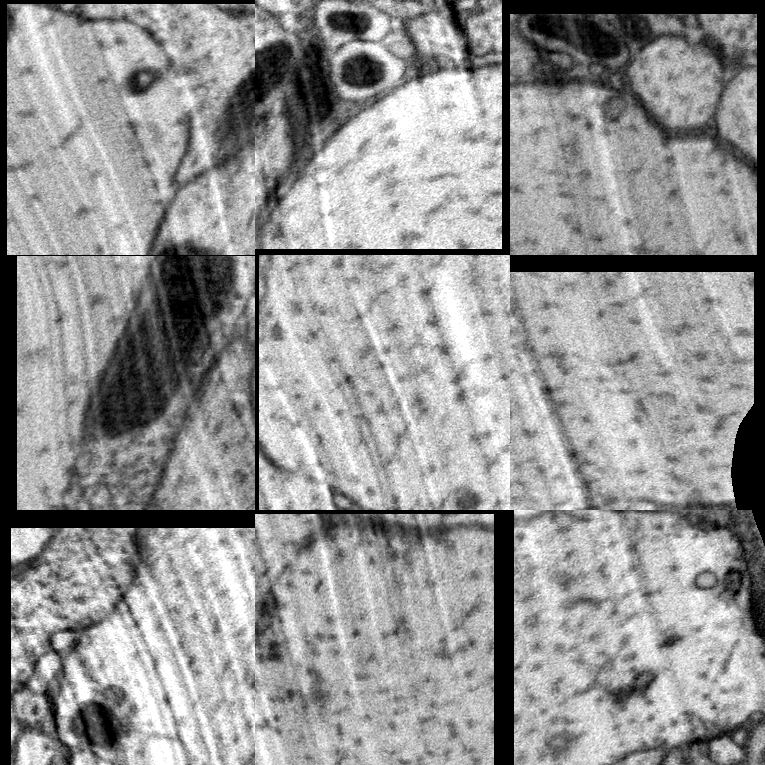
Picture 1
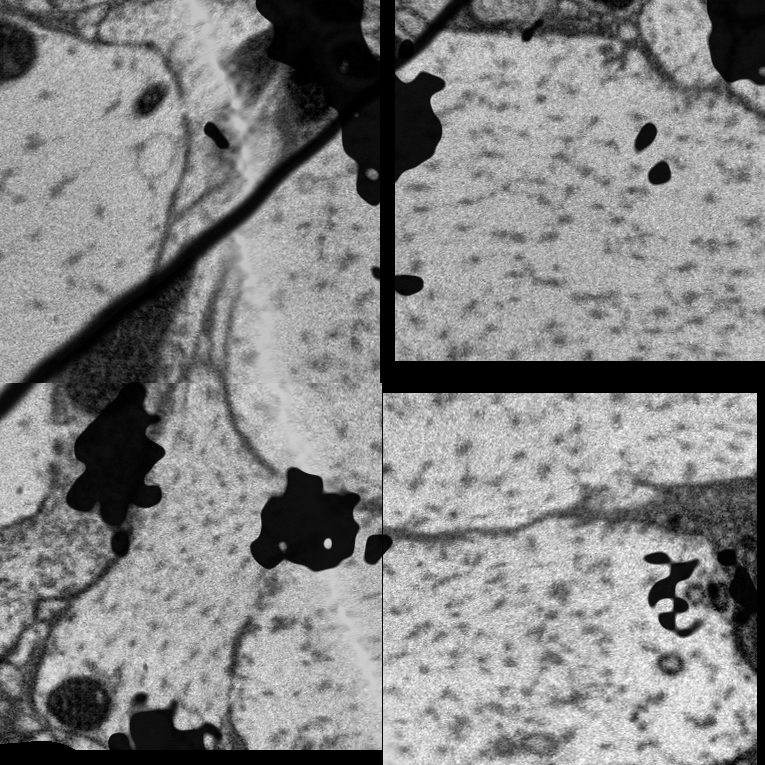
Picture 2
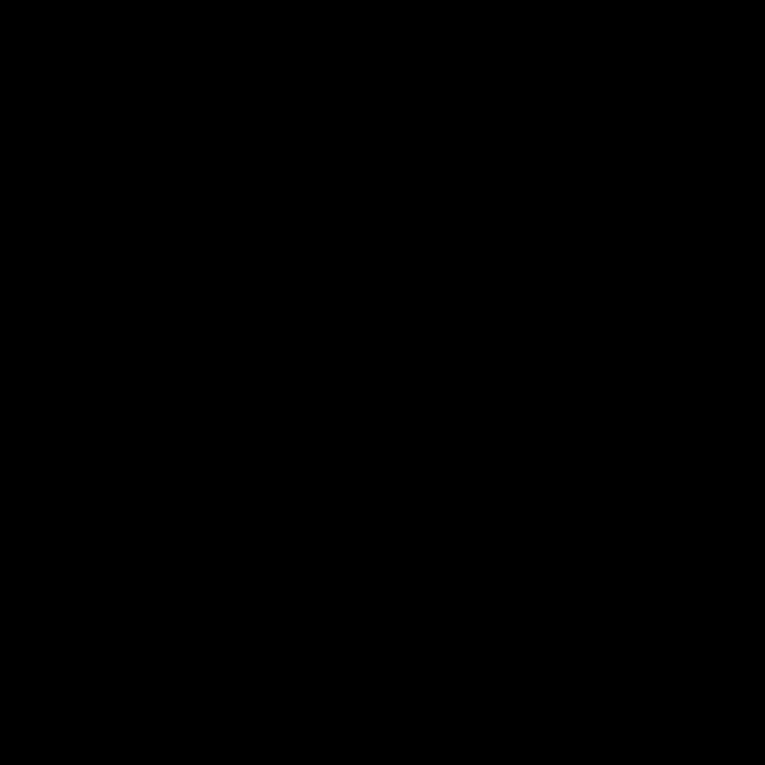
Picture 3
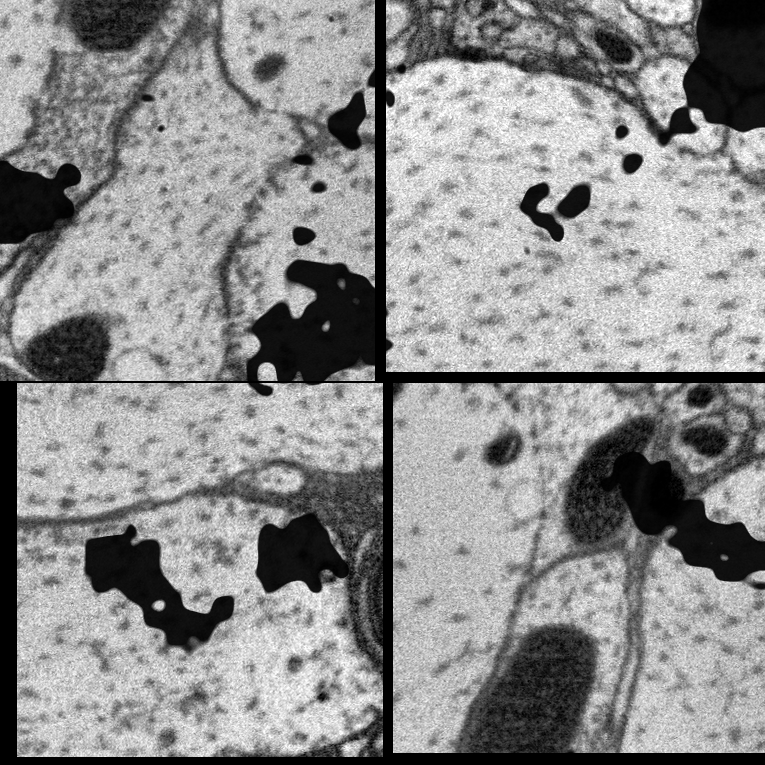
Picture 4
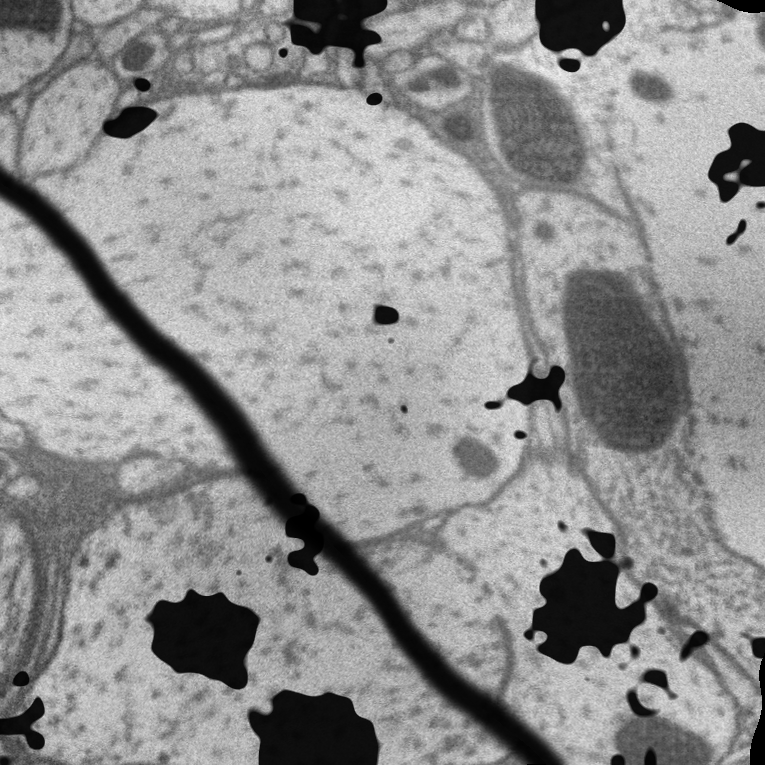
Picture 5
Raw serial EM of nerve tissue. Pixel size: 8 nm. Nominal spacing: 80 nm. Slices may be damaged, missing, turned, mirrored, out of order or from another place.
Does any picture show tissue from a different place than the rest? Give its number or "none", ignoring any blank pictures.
none

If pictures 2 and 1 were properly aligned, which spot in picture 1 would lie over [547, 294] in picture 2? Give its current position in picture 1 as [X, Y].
[535, 362]

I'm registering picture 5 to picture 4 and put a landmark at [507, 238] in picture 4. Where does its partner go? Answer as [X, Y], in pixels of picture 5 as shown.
[226, 273]

